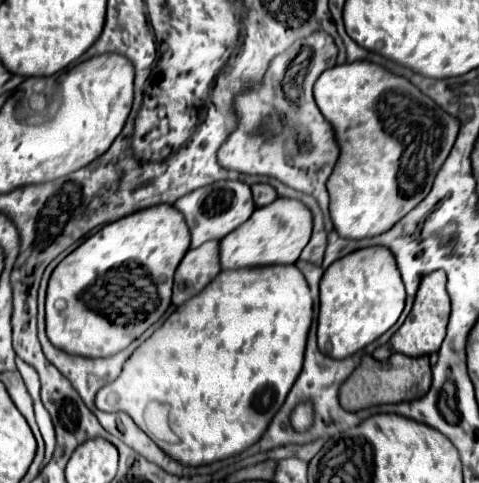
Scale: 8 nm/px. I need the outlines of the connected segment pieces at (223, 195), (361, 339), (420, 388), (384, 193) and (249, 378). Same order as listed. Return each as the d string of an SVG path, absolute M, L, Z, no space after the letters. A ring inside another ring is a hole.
M221 180L209 186L203 186L199 190L193 190L191 194L185 194L175 202L175 208L183 212L187 226L191 230L191 248L201 246L207 240L221 240L229 232L233 232L239 224L243 224L255 210L251 188L239 180Z
M369 246L335 260L321 278L321 306L317 342L319 350L331 358L347 358L385 334L405 308L405 288L387 248Z
M391 354L387 364L377 362L373 356L363 356L361 364L355 368L355 372L343 382L339 390L339 402L345 410L357 412L369 406L377 404L389 404L389 402L407 402L415 400L427 394L431 388L431 366L429 356L403 356L403 354Z
M365 60L325 70L315 82L313 92L321 114L331 124L335 140L341 146L337 164L327 182L335 230L339 236L351 240L387 232L429 194L435 174L455 144L459 122L429 96L423 94L421 98L421 90L407 78L395 76L383 66ZM403 150L407 150L407 154L411 152L409 158L413 158L417 166L421 164L421 178L419 174L417 178L407 178L407 186L397 182Z
M273 264L271 268L245 268L239 272L219 272L217 278L203 288L203 292L199 292L197 296L193 296L191 300L187 300L187 304L181 304L167 320L161 328L157 328L125 362L121 374L117 380L113 380L111 384L103 386L95 398L95 404L99 410L107 410L107 412L125 412L133 418L133 422L137 422L137 426L141 428L159 447L171 458L175 458L181 464L189 464L189 466L201 466L201 464L211 464L215 460L223 460L229 456L235 456L239 452L243 452L245 448L249 448L251 444L255 444L261 434L265 432L265 428L269 426L271 418L277 414L277 410L283 406L287 392L291 390L293 382L297 380L301 366L303 366L303 352L305 352L305 342L307 342L307 334L313 322L313 298L311 298L311 290L309 284L303 276L303 272L293 264Z

